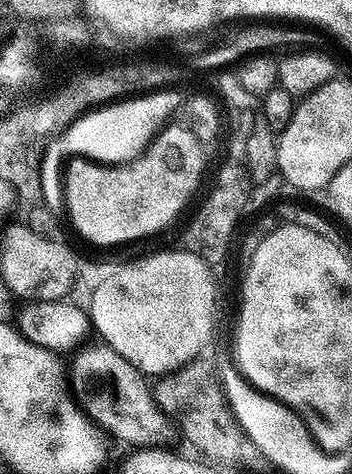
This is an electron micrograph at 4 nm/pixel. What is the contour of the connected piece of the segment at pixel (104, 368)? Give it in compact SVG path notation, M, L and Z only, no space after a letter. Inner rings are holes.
M102 343L86 345L76 348L75 358L69 361L69 384L79 408L106 436L108 433L124 441L127 447L166 446L171 428L173 431L173 422L155 402L148 378L140 369L133 367L133 363L117 355L113 347Z

